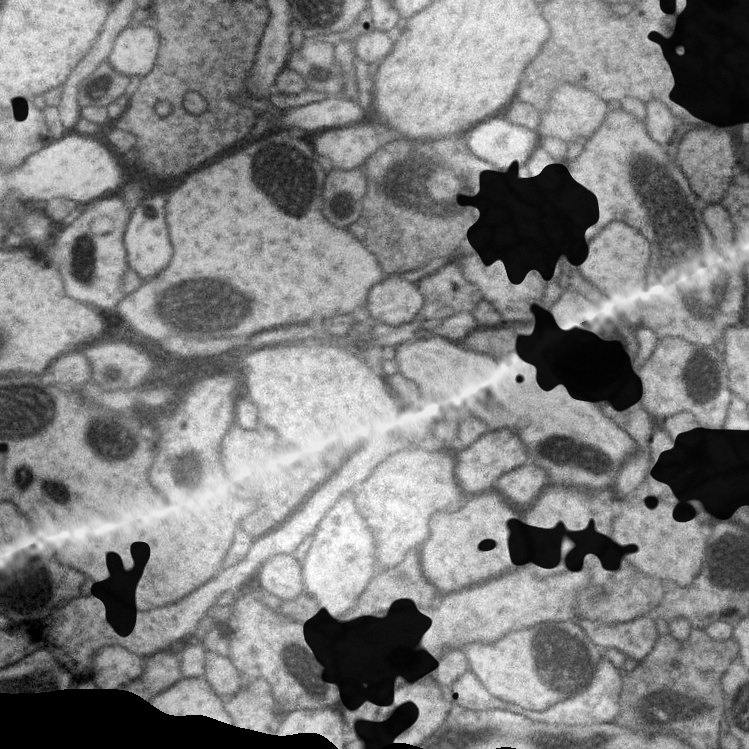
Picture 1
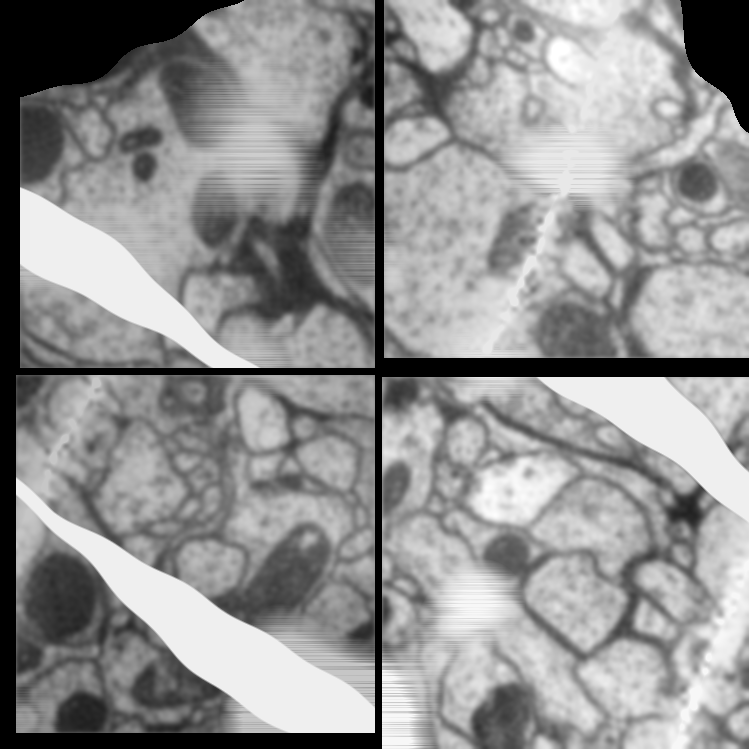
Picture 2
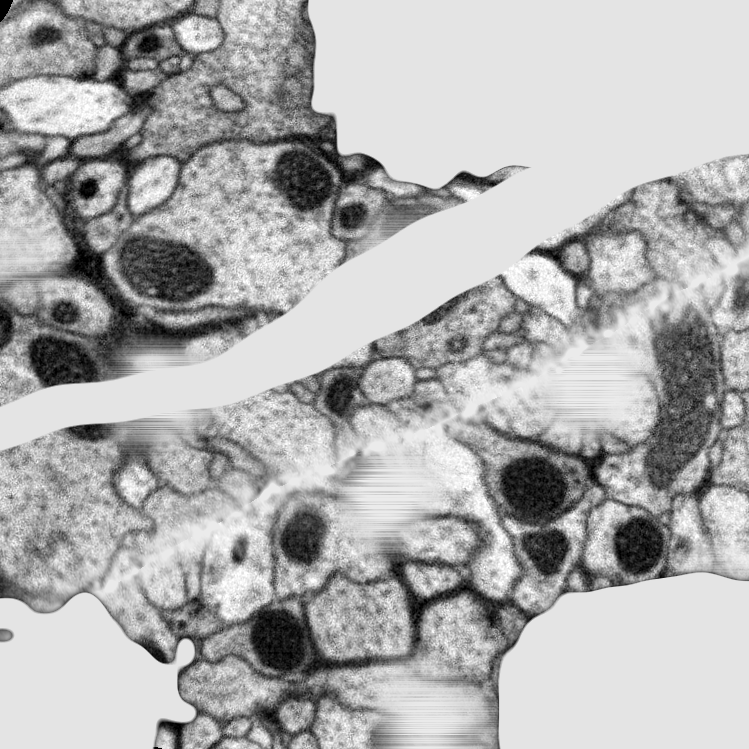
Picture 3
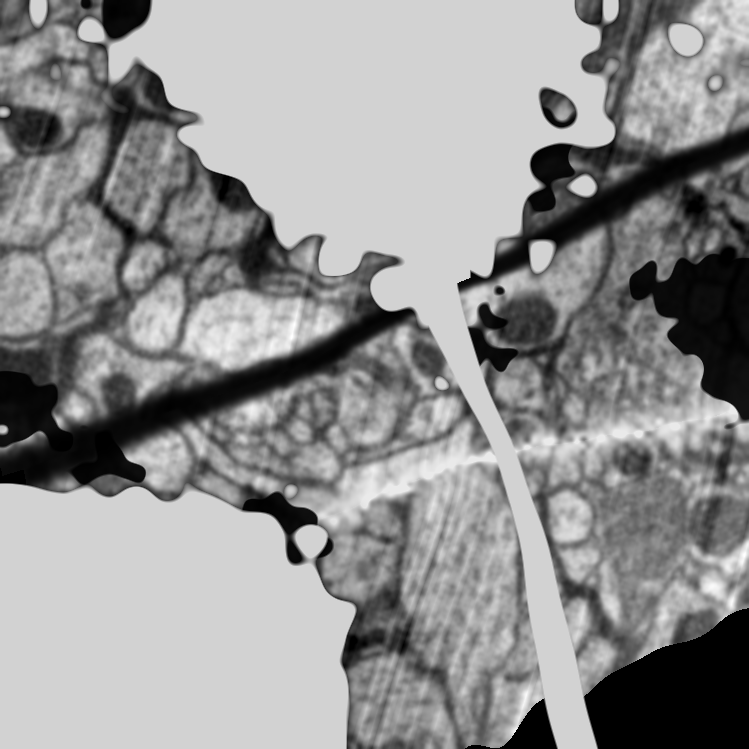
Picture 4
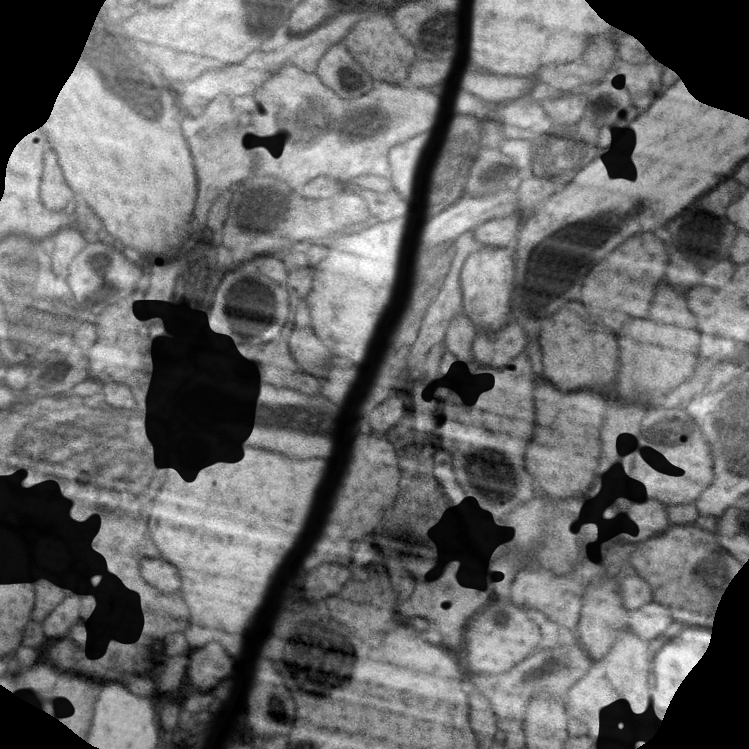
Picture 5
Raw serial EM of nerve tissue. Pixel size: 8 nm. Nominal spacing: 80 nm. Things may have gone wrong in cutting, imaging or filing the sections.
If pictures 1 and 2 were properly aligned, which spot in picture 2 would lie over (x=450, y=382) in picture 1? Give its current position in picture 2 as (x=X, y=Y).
(x=742, y=534)

